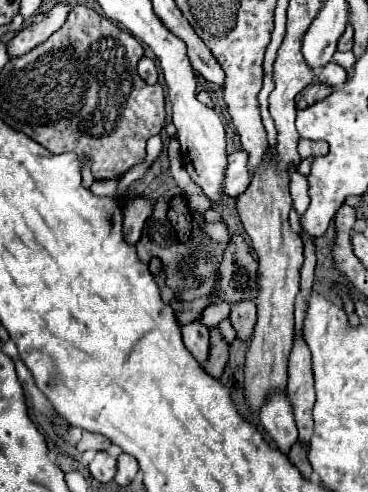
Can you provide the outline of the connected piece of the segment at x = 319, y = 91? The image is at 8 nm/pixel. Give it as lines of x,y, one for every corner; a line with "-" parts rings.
311,83
307,85
299,95
297,95
297,109
303,109
303,107
309,107
313,105
317,99
323,99
331,93
333,89
323,85
323,83

